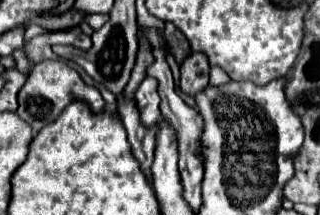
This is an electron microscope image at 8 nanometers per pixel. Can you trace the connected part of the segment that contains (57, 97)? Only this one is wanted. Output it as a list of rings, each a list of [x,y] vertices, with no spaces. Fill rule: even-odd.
[[[61,59],[41,61],[27,75],[27,83],[23,85],[23,89],[19,93],[19,109],[17,109],[17,115],[23,121],[27,121],[33,127],[33,131],[39,131],[41,127],[53,123],[73,99],[85,101],[91,107],[93,113],[101,113],[103,107],[105,107],[105,101],[103,101],[101,93],[95,87],[85,85],[81,81],[79,73],[73,67],[69,67],[65,61],[61,61]]]

